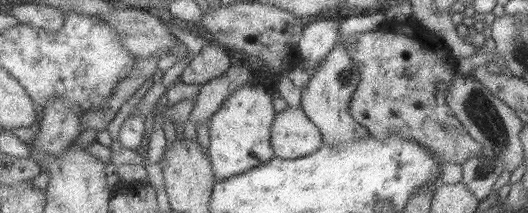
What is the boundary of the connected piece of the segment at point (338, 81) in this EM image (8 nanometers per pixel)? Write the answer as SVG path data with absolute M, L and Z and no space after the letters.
M338 35L335 49L326 57L302 93L302 108L313 123L322 131L324 145L336 147L346 141L365 139L369 136L366 127L359 124L349 112L349 103L359 81L358 69L347 52L347 40Z

